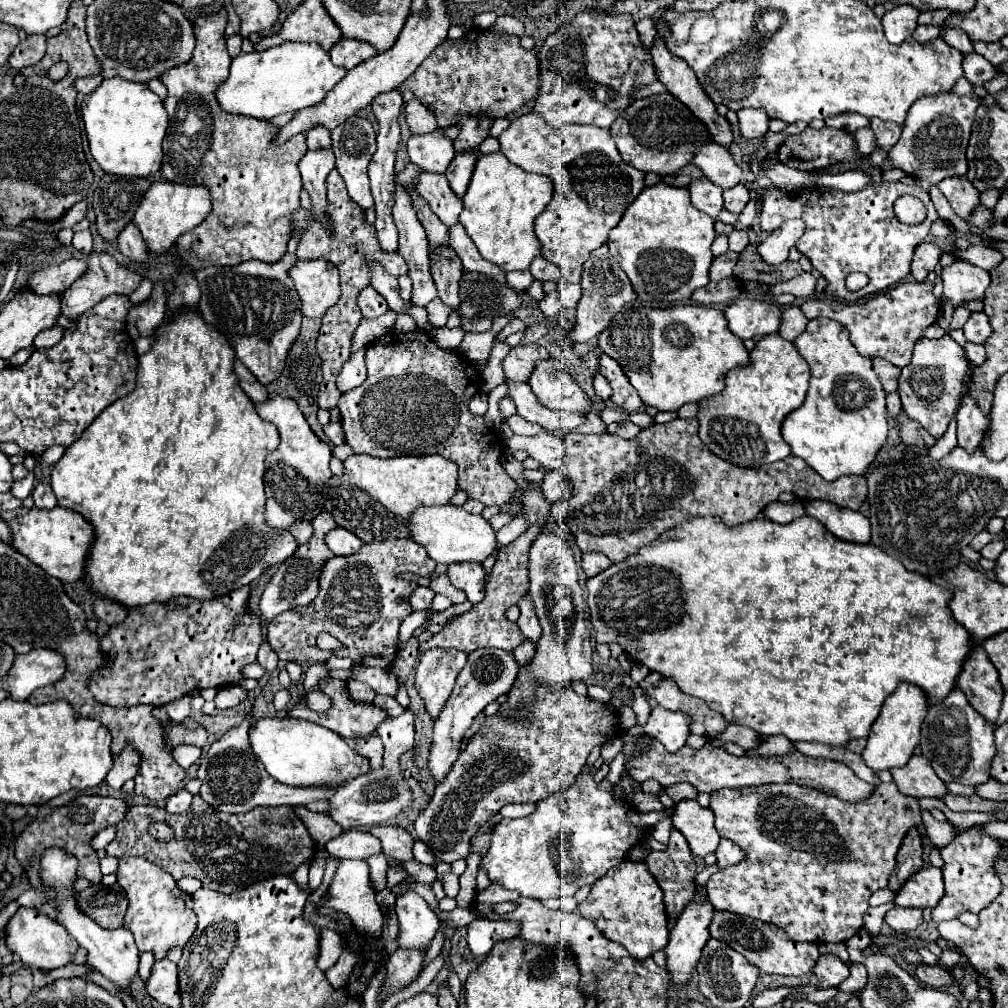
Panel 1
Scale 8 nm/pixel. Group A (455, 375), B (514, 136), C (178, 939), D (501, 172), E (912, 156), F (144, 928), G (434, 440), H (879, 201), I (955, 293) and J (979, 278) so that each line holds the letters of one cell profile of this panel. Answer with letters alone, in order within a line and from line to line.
A G
B
C F
D
E
H
I J

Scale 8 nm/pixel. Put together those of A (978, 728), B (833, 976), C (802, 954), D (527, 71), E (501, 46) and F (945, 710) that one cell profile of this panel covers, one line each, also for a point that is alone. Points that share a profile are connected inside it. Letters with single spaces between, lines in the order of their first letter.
A F
B
C
D E

